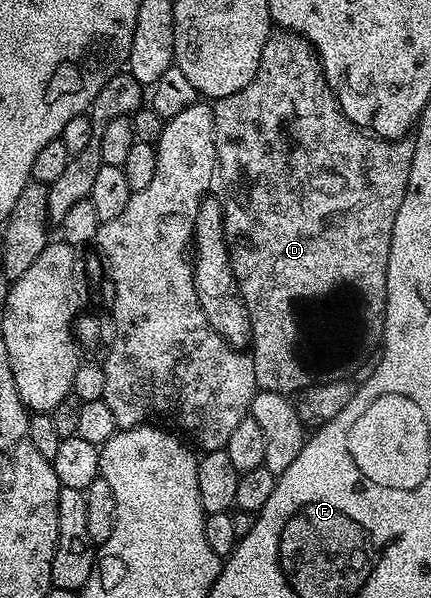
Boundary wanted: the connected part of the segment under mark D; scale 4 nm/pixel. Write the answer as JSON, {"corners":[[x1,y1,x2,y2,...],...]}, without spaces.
{"corners":[[277,30,270,35,269,41,263,46,263,54,259,58,259,70,255,74,253,81,243,90,231,94,227,98,216,101,212,105,213,121,215,122,215,150,217,151,217,170,216,179,219,181,219,197,222,206,222,218,225,220,225,240,233,247,233,256,229,259,233,268,237,268,237,276,241,279,241,288,245,288,245,302,249,303,249,312,253,312,253,328,257,332,256,338,251,341,251,355,255,366,255,382,258,389,262,392,284,392,286,394,299,394,305,388,310,388,316,384,326,384,336,380,347,380,356,377,356,372,378,355,385,338,385,303,387,302,387,262,389,261,389,247,393,237,393,227,395,226,395,214,401,211,401,203,405,197,405,191,409,187,409,175,411,174,411,162,413,161,414,141,409,138,399,140,380,139,353,124,341,112,337,104,337,98,333,91,329,89,329,83,321,75,321,62,317,58,317,53,313,51,312,44,304,36,298,36,296,32,288,30]]}

